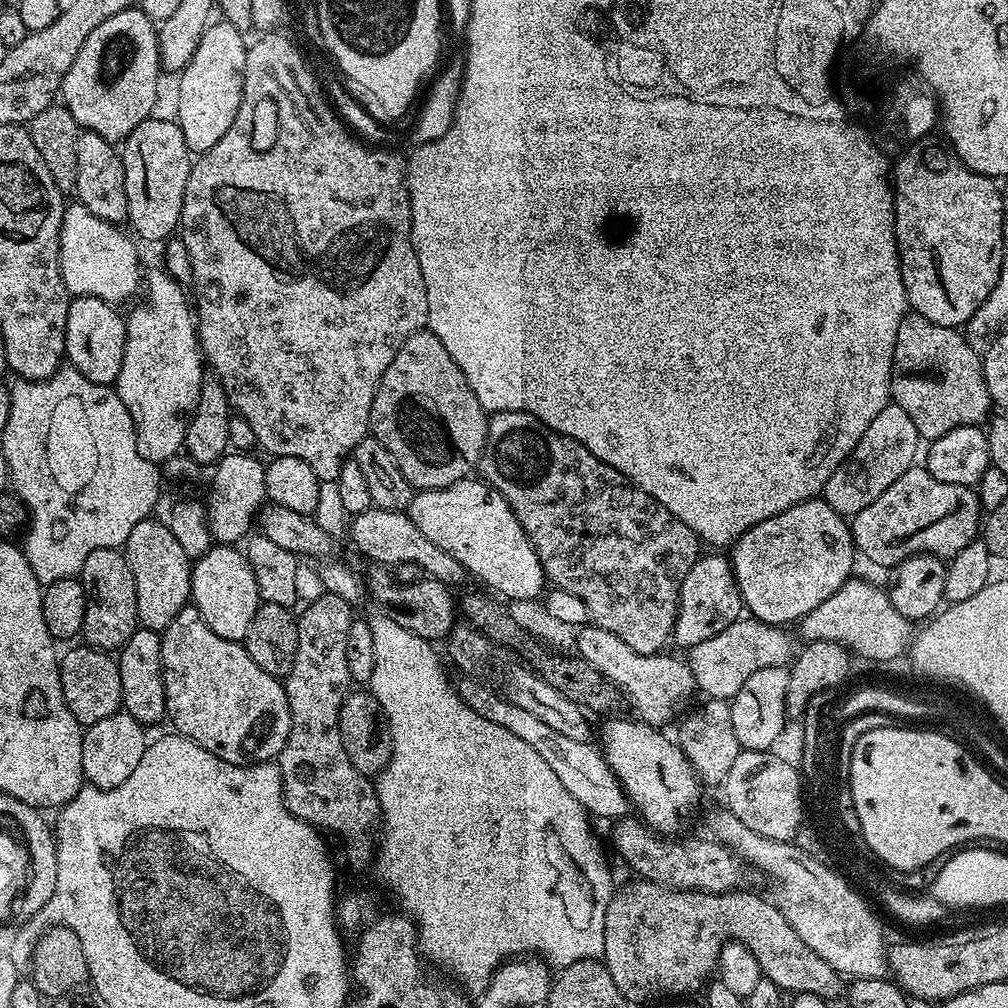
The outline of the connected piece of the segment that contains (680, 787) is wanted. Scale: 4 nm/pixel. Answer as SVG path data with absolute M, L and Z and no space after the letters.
M618 718L605 719L603 721L605 724L598 728L598 747L603 752L610 770L614 770L618 782L624 787L625 794L631 800L631 807L636 812L637 810L641 812L637 813L652 831L661 834L679 833L676 831L679 830L680 823L688 814L688 804L694 803L700 796L702 784L697 779L697 771L692 768L692 764L684 756L684 752L679 745L672 740L671 742L668 741L659 727L644 724L637 718L631 718L631 720L616 719Z

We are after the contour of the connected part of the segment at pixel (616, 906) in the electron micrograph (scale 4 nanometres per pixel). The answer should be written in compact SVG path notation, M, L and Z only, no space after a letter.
M643 878L633 879L633 884L628 884L625 888L617 887L612 893L610 902L606 906L606 918L604 919L604 955L602 963L610 970L610 978L614 978L614 986L618 986L618 990L624 995L625 1000L629 1005L644 1004L647 1000L664 1000L667 996L688 996L691 992L696 992L705 987L709 983L708 975L717 971L720 963L720 951L724 949L725 944L735 942L737 944L745 944L750 950L750 954L754 954L754 958L758 960L758 966L761 973L770 982L777 984L780 989L787 990L789 993L795 994L798 992L809 992L810 994L818 994L823 1000L832 1002L835 1001L836 995L841 995L842 976L836 972L830 963L825 959L818 957L814 951L802 942L801 938L794 932L793 926L783 917L783 914L773 904L771 899L763 900L760 896L755 896L752 892L744 892L745 890L733 890L731 892L683 892L677 888L663 888L661 884L651 884L649 880Z

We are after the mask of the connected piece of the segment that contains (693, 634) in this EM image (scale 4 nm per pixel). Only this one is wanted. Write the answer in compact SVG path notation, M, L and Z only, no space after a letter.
M701 555L700 559L694 562L694 566L690 566L682 582L676 621L672 627L672 640L680 643L684 650L691 650L694 646L698 646L698 642L706 642L706 638L722 634L726 626L741 619L741 616L742 601L732 573L731 559L727 555Z

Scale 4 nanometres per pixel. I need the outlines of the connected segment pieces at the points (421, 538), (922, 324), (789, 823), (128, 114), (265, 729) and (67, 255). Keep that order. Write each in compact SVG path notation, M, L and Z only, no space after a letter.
M368 508L362 514L351 517L350 536L352 532L352 544L365 556L372 560L376 566L395 566L398 564L413 564L418 566L425 577L437 580L449 586L457 586L463 580L469 579L469 574L458 562L458 558L446 554L414 522L409 518L407 512L395 512L394 510L382 510L381 508Z
M909 311L898 326L898 338L894 342L892 359L891 403L902 406L910 422L918 430L921 441L931 442L950 434L958 426L983 425L989 419L994 405L986 390L984 381L984 362L979 351L972 349L973 341L960 328L938 326L930 318L922 318L918 313Z
M741 751L734 766L726 774L722 783L724 800L728 811L758 835L765 838L795 841L796 831L804 816L804 794L802 776L797 765L775 756L775 751L750 752Z
M137 6L122 10L122 14L114 14L114 18L106 18L106 22L102 22L102 26L98 26L98 30L94 30L94 34L90 34L90 38L86 38L86 42L82 42L82 50L78 50L78 58L74 58L74 66L70 66L62 89L62 103L65 108L70 110L70 114L74 114L74 118L80 123L81 129L93 132L94 134L102 134L102 138L106 138L107 140L120 142L123 141L125 136L129 136L134 130L134 126L138 126L143 120L149 119L153 115L152 107L156 104L156 95L160 92L160 76L162 77L160 52L157 50L157 31L157 25Z
M191 606L178 610L174 622L166 626L160 638L162 674L166 694L166 716L177 733L193 740L202 750L210 750L222 762L231 764L262 764L279 757L282 746L290 734L290 706L283 683L266 674L239 640L218 638Z
M78 202L65 207L60 231L60 269L69 297L97 296L108 304L120 306L123 300L131 301L131 296L141 291L140 256L132 245L133 237L124 230L90 214Z

